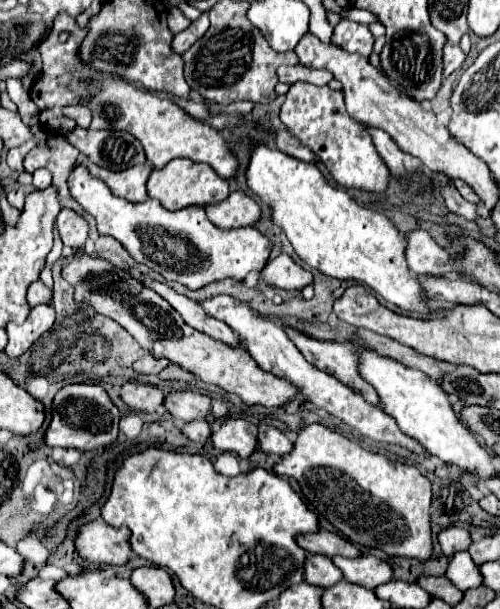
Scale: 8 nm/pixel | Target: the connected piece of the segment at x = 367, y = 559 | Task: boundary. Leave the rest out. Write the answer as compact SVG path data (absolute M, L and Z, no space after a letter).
M360 554L356 558L334 556L332 562L342 570L344 578L348 582L360 584L368 590L374 590L376 586L392 580L392 566L370 554Z

